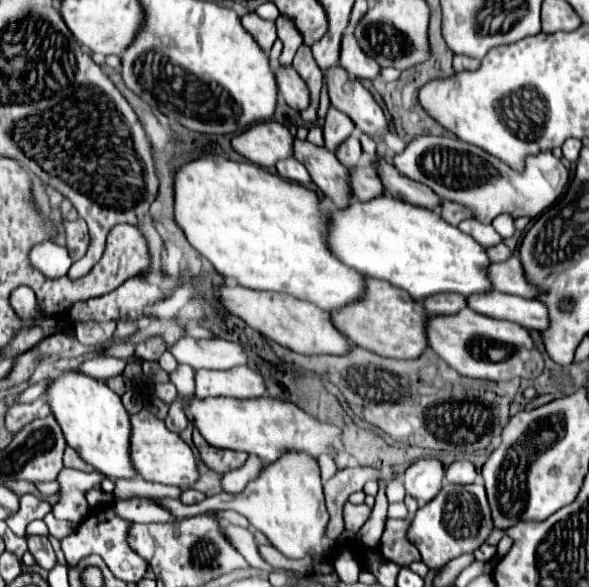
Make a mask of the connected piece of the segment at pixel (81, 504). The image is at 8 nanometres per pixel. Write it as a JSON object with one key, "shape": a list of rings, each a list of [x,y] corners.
{"shape":[[[63,469],[57,477],[60,484],[59,501],[53,507],[53,513],[57,519],[69,519],[69,521],[81,521],[89,505],[85,501],[85,493],[99,485],[103,481],[103,473],[83,473],[75,469]]]}

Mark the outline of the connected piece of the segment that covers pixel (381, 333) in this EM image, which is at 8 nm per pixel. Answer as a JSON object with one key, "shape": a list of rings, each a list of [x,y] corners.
{"shape":[[[367,277],[367,293],[363,295],[363,301],[353,301],[343,309],[331,311],[331,321],[333,319],[335,327],[343,331],[343,335],[351,339],[357,347],[363,347],[383,357],[415,359],[427,347],[427,313],[423,305],[419,301],[413,301],[403,289],[397,289],[387,281]]]}

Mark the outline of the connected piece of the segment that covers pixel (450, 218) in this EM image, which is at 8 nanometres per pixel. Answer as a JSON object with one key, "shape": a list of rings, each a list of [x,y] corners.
{"shape":[[[443,199],[443,205],[439,205],[439,215],[451,225],[459,225],[463,219],[473,217],[471,211],[465,209],[463,205],[457,205],[457,203],[451,203],[451,201],[445,201],[445,199]]]}

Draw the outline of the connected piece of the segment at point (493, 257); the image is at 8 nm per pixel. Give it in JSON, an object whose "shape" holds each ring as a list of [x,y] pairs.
{"shape":[[[499,243],[499,245],[493,245],[493,247],[489,247],[489,249],[485,249],[487,251],[487,257],[489,257],[489,261],[505,261],[507,257],[511,257],[511,251],[509,251],[509,247],[505,245],[505,243]]]}

